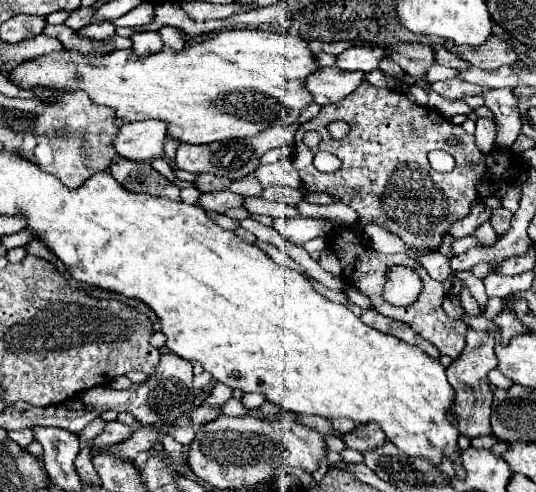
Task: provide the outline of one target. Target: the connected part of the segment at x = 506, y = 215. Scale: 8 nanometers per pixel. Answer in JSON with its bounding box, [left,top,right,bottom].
[489,207,513,237]

